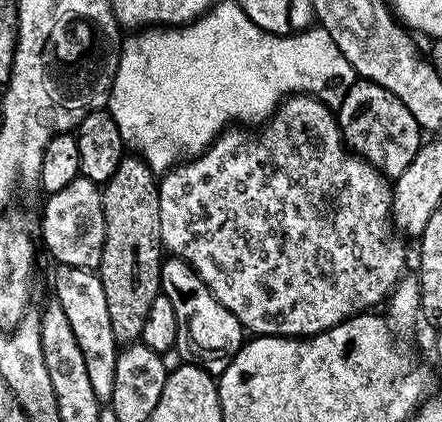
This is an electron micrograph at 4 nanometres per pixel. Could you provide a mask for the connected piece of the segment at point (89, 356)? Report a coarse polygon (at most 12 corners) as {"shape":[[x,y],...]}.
{"shape":[[59,266],[60,302],[94,392],[113,396],[121,347],[95,270]]}

